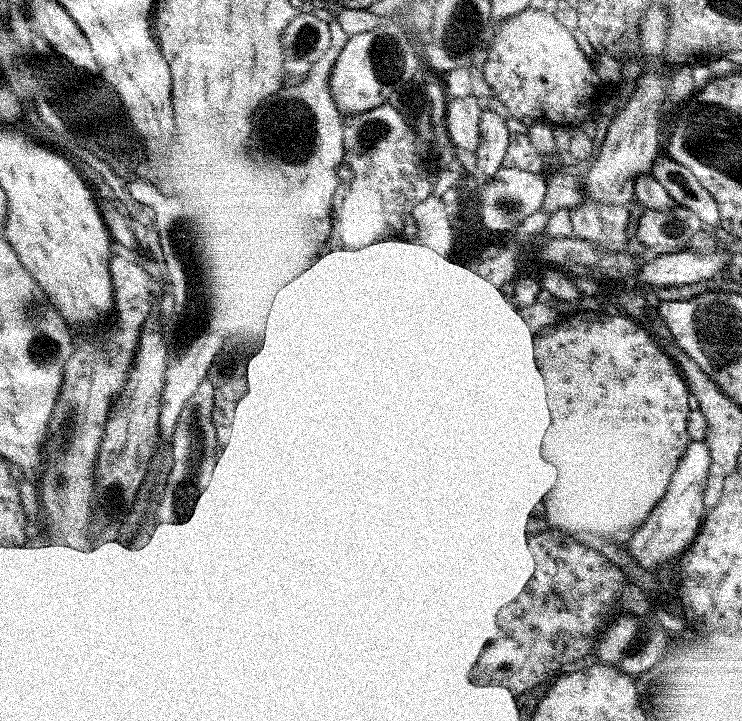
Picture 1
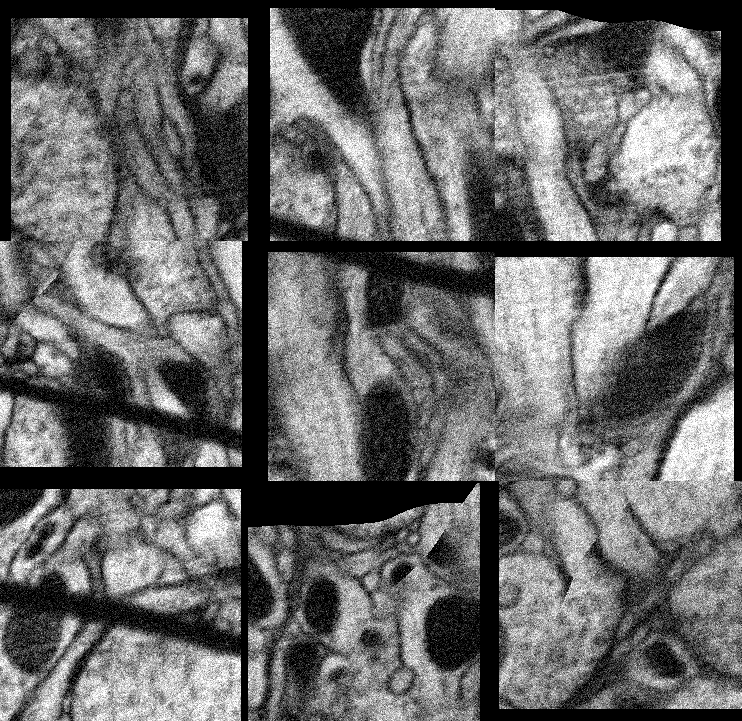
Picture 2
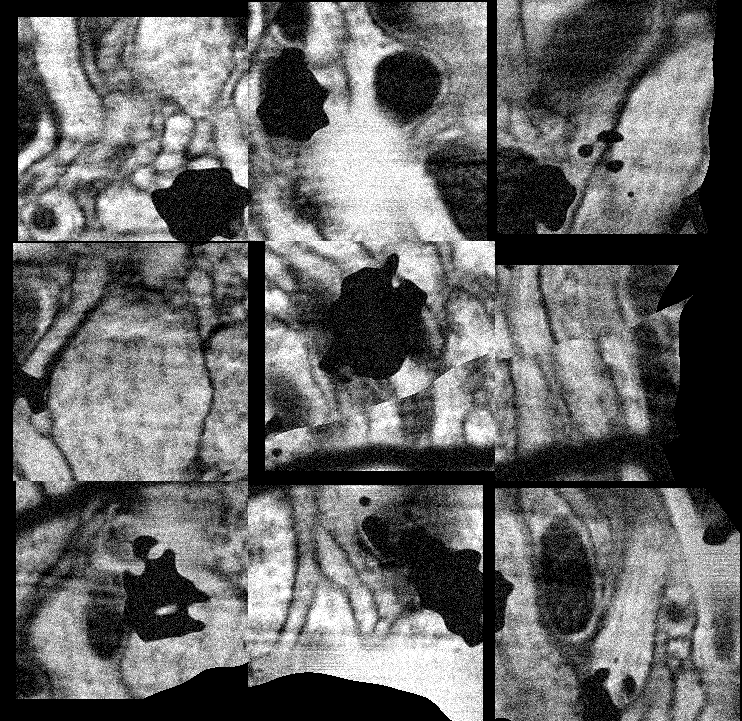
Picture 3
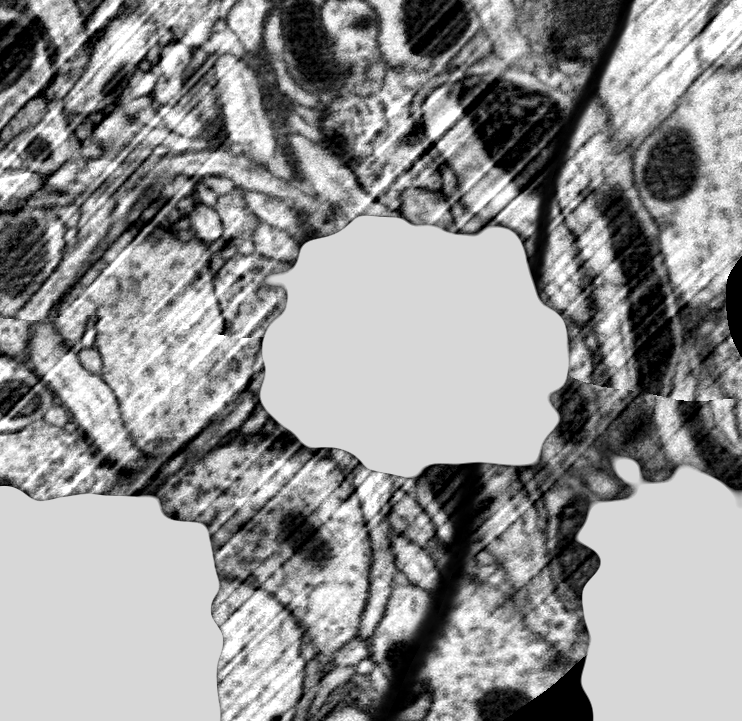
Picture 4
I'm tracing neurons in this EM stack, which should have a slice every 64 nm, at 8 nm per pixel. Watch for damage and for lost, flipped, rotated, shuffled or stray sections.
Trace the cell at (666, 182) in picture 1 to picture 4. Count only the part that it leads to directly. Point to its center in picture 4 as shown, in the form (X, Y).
(31, 114)

